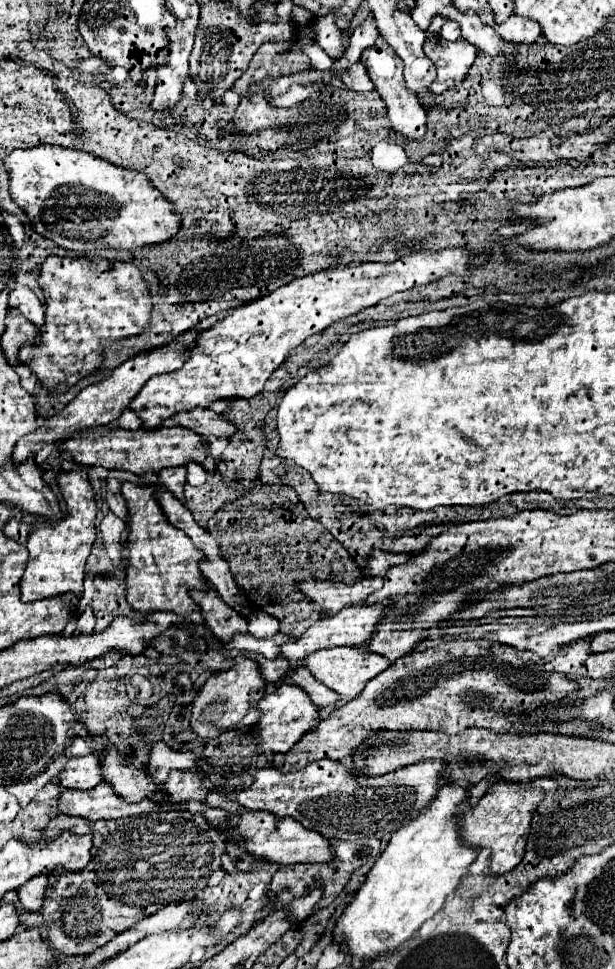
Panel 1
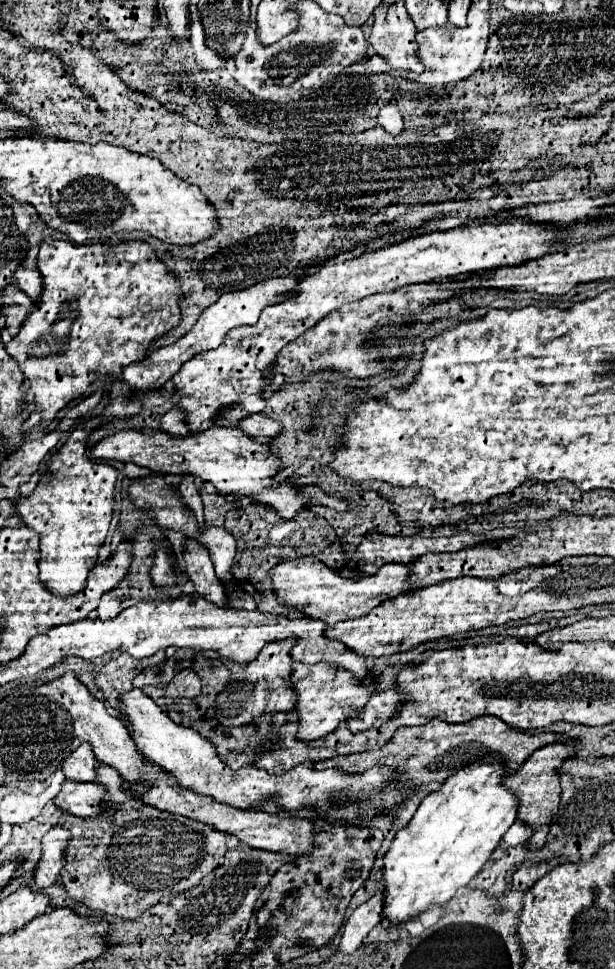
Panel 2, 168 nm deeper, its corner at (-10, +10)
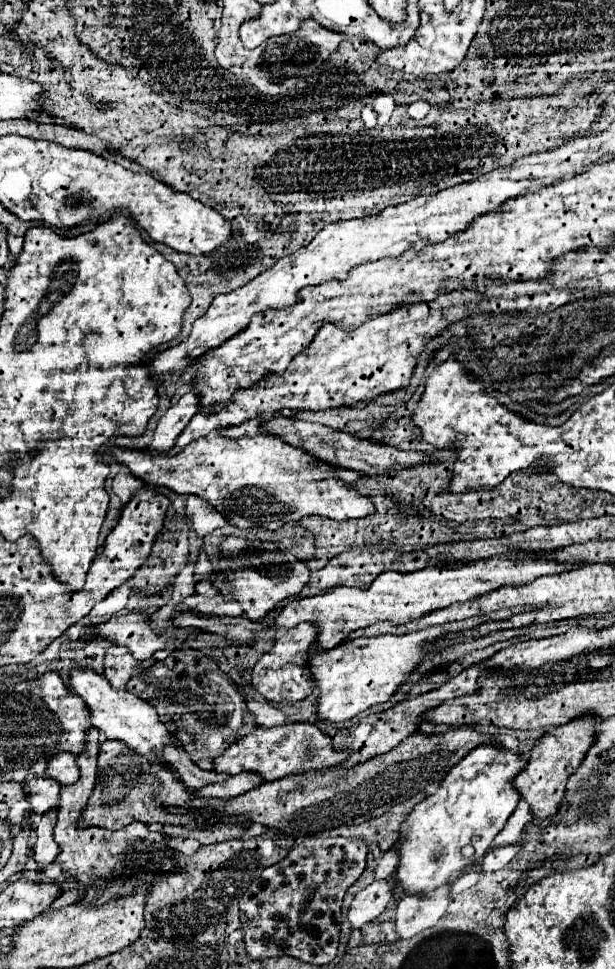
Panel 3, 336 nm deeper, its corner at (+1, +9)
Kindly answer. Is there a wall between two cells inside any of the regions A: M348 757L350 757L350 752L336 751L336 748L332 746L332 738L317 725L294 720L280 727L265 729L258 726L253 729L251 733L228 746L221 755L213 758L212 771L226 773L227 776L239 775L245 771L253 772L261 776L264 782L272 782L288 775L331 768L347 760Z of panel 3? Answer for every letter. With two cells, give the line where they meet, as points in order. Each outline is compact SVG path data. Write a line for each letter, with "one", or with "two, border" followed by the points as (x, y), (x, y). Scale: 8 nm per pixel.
A: one

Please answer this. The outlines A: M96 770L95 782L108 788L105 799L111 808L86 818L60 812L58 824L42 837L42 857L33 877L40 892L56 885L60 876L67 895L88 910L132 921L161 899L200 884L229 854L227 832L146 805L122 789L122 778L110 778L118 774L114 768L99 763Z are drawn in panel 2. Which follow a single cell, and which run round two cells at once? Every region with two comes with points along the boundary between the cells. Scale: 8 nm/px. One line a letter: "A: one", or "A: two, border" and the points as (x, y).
A: two, border (57, 825), (64, 827), (70, 834), (66, 847), (65, 861), (59, 871), (59, 875)

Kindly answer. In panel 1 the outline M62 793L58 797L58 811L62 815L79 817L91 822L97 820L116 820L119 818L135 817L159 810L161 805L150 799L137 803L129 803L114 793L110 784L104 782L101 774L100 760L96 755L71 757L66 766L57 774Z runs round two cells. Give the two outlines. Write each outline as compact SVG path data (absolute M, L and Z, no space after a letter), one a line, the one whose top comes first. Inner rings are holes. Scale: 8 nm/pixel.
M93 753L69 758L57 775L63 789L91 790L103 781L99 757Z
M100 782L91 790L62 789L58 797L58 811L62 815L79 817L91 822L135 817L159 810L161 805L150 799L129 803L114 793L107 782Z

